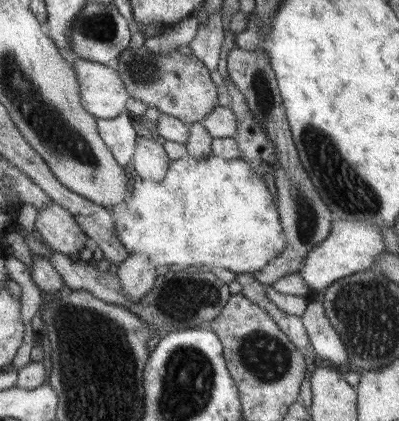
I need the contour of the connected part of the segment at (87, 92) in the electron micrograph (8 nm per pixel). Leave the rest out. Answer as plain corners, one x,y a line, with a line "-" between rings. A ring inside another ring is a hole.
80,57
72,67
80,85
82,106
90,114
108,120
123,113
129,94
114,69

